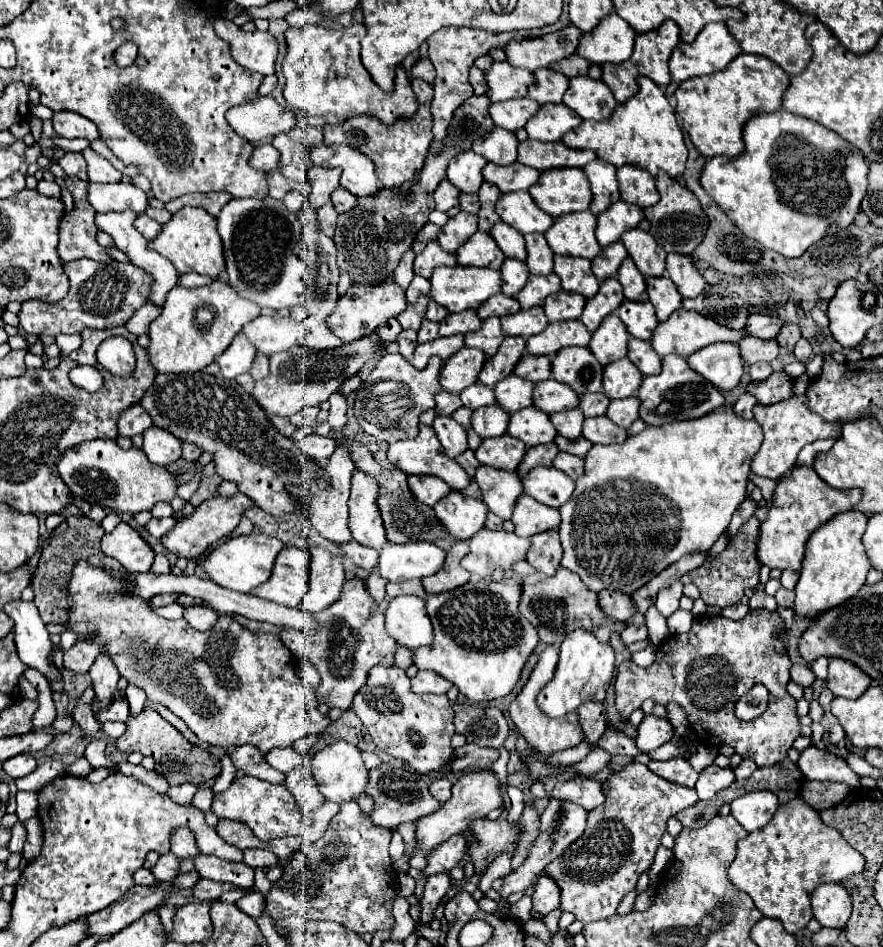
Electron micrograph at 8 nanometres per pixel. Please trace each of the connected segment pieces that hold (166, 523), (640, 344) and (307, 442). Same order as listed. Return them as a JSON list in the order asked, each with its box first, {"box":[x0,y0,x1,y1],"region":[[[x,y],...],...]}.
[{"box":[145,516,175,538],"region":[[[171,516],[171,518],[151,518],[145,528],[147,528],[147,532],[149,532],[151,536],[161,538],[161,536],[163,536],[165,532],[169,532],[173,526],[175,526],[175,518]]]},{"box":[627,338,661,374],"region":[[[629,338],[629,354],[627,358],[645,374],[659,374],[661,372],[661,358],[657,356],[657,352],[651,348],[649,342],[645,340],[637,340],[637,338]]]},{"box":[299,434,335,462],"region":[[[307,434],[301,442],[299,442],[299,448],[311,456],[313,460],[319,460],[319,462],[327,462],[335,450],[335,440],[331,436],[319,436],[319,434]]]}]

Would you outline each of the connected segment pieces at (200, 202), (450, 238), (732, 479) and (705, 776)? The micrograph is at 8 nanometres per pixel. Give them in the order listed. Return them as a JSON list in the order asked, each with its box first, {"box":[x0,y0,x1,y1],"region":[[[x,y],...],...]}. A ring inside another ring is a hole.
[{"box":[165,192,231,216],"region":[[[211,192],[211,194],[203,194],[203,196],[181,196],[181,198],[175,198],[171,202],[165,204],[165,208],[175,214],[177,210],[181,210],[183,206],[201,206],[205,208],[207,212],[211,212],[213,216],[217,216],[221,212],[221,208],[231,200],[231,196],[227,192]]]},{"box":[437,212,477,252],"region":[[[459,212],[457,216],[449,218],[449,222],[441,228],[441,234],[437,238],[439,246],[447,252],[455,252],[459,246],[463,246],[473,234],[477,232],[477,216]]]},{"box":[559,408,763,594],"region":[[[719,408],[719,410],[713,410],[711,414],[707,414],[699,420],[671,422],[671,424],[663,424],[659,428],[647,426],[643,432],[629,436],[623,444],[593,446],[585,456],[585,474],[579,480],[575,480],[575,484],[577,484],[575,494],[571,494],[571,500],[559,508],[559,512],[561,512],[559,536],[561,536],[561,544],[563,544],[561,566],[579,574],[579,578],[583,580],[583,584],[587,584],[587,588],[591,588],[591,592],[615,590],[615,592],[633,594],[643,584],[647,584],[653,576],[661,574],[667,566],[681,560],[683,556],[707,552],[713,546],[713,542],[727,530],[733,512],[747,496],[745,486],[749,482],[749,462],[755,456],[755,452],[761,448],[761,444],[763,444],[763,432],[755,420],[741,420],[739,416],[733,414],[731,408]]]},{"box":[695,764,735,800],"region":[[[713,764],[713,766],[705,768],[699,774],[699,780],[695,784],[695,790],[697,790],[699,800],[711,800],[717,792],[725,790],[733,782],[735,782],[735,774],[733,774],[731,768],[717,768]]]}]

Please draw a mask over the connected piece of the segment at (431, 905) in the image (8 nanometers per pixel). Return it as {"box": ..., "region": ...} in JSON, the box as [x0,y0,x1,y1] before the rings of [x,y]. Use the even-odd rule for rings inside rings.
{"box":[417,874,451,926],"region":[[[435,874],[435,876],[431,876],[427,880],[423,898],[419,900],[419,904],[421,904],[421,916],[417,920],[417,926],[429,926],[431,924],[431,920],[435,918],[435,910],[437,910],[441,898],[447,894],[449,886],[451,886],[449,874]]]}

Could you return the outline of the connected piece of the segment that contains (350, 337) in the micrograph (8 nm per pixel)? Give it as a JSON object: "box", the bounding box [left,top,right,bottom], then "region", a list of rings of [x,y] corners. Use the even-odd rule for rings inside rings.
{"box":[327,278,407,342],"region":[[[393,278],[385,280],[383,284],[351,284],[345,296],[339,298],[335,312],[327,318],[327,324],[333,330],[333,334],[339,336],[343,342],[353,342],[361,340],[363,336],[371,336],[377,330],[377,326],[403,312],[403,308],[407,306],[403,292],[405,290]]]}

